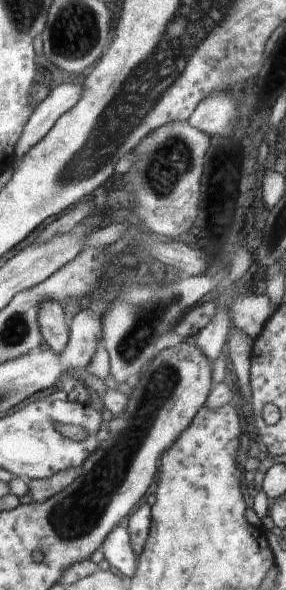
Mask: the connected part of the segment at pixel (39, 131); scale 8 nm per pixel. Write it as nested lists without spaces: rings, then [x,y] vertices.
[[[83,79],[64,82],[56,86],[42,102],[32,111],[28,122],[24,125],[22,134],[16,143],[16,158],[22,158],[41,138],[54,126],[61,114],[74,106],[85,91]]]

